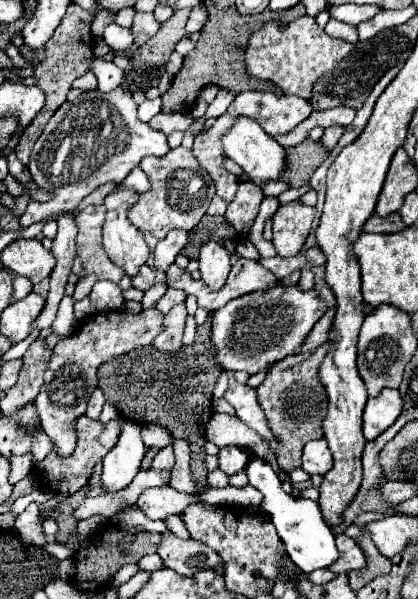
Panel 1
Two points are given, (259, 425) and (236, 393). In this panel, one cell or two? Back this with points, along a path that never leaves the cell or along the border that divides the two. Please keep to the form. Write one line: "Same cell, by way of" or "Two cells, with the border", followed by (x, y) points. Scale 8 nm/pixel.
Same cell, by way of (254, 414)

